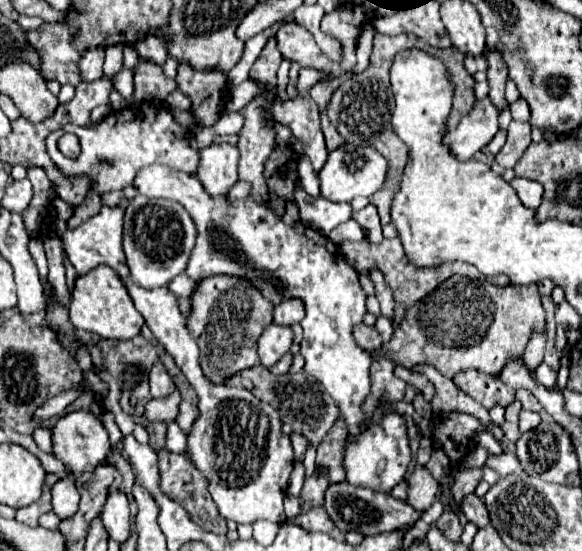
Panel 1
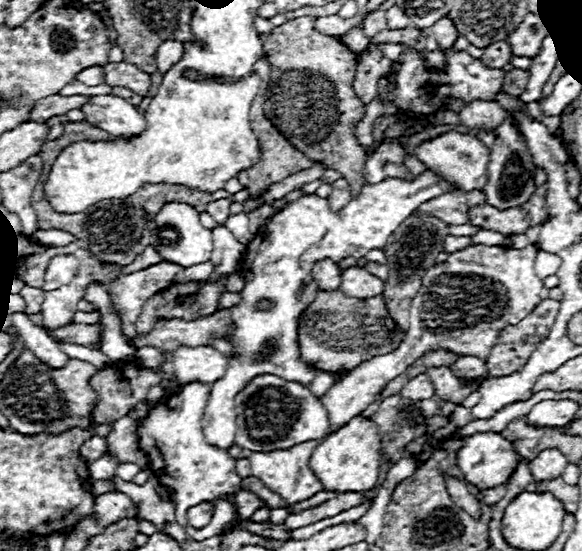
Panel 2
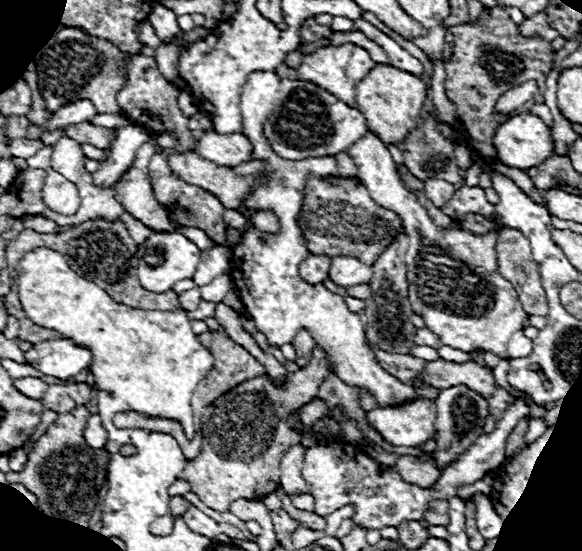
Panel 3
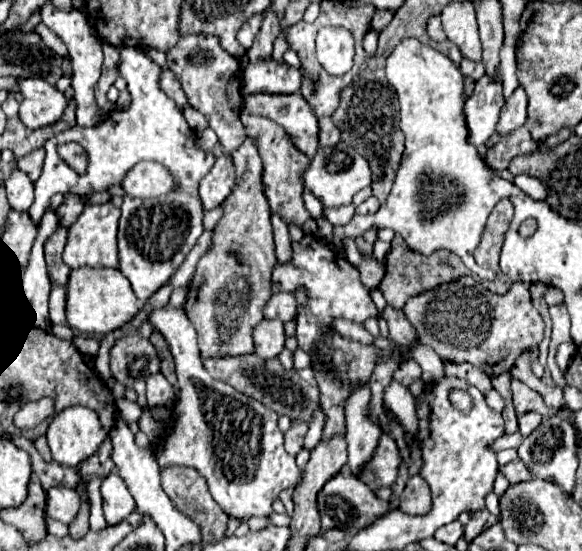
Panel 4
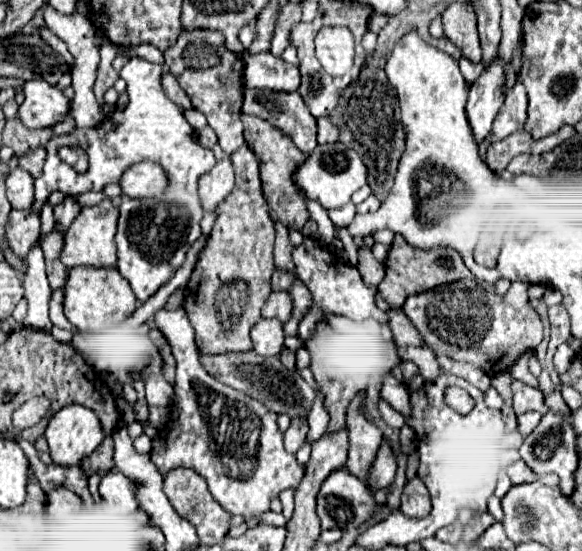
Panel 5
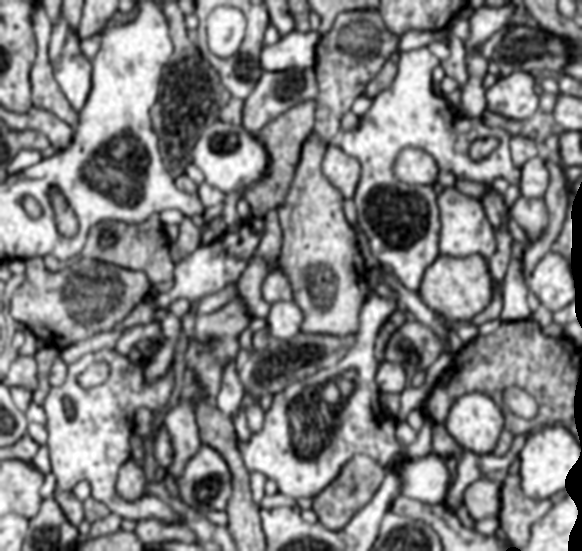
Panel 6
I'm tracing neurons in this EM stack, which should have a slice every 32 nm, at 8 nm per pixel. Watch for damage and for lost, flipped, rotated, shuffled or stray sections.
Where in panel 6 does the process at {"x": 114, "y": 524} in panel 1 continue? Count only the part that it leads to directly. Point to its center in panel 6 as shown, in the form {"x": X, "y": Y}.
{"x": 425, "y": 482}

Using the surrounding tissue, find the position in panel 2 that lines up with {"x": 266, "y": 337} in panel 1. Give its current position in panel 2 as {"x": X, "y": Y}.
{"x": 356, "y": 290}

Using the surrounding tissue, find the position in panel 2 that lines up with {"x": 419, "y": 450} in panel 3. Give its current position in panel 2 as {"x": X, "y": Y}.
{"x": 481, "y": 136}

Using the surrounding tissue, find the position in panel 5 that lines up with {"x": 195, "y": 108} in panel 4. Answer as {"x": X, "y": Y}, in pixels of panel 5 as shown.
{"x": 195, "y": 108}

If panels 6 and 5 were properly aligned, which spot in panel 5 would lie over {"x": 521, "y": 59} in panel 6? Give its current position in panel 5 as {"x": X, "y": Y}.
{"x": 38, "y": 69}

